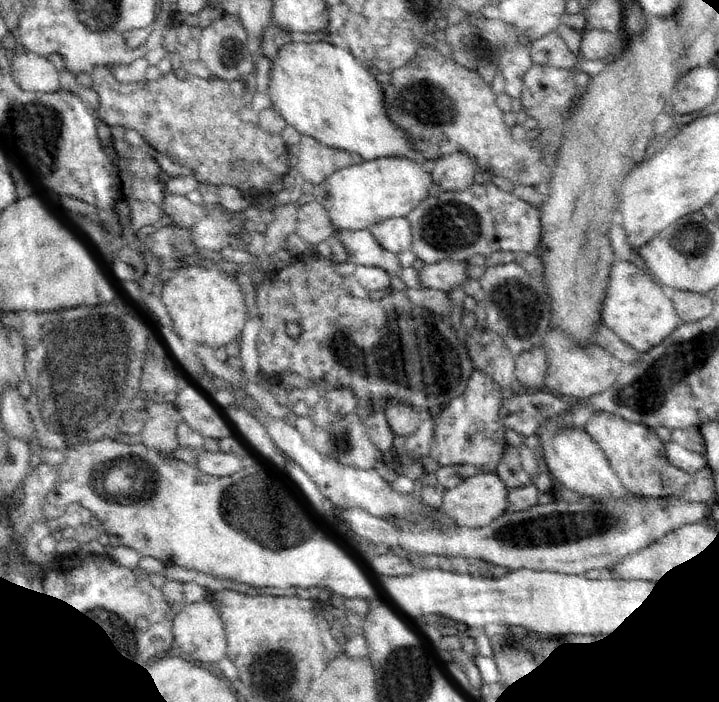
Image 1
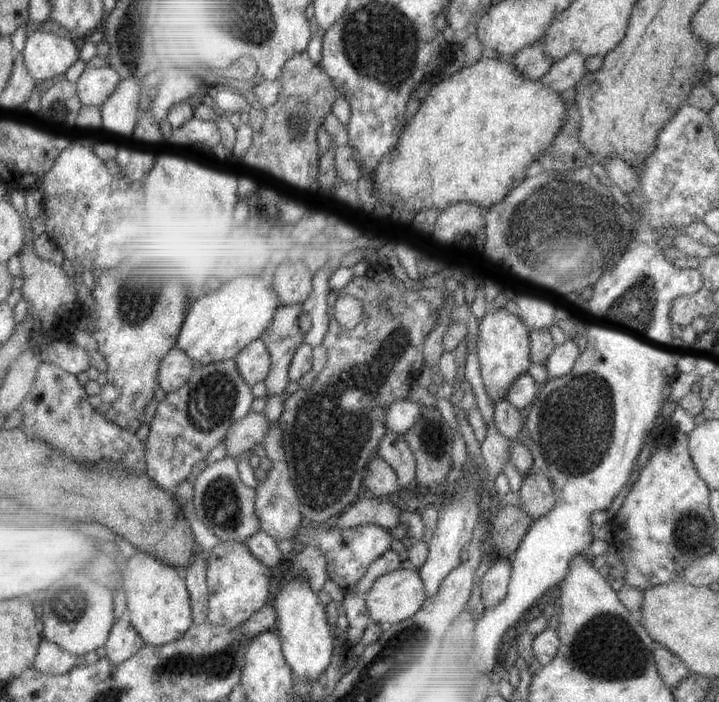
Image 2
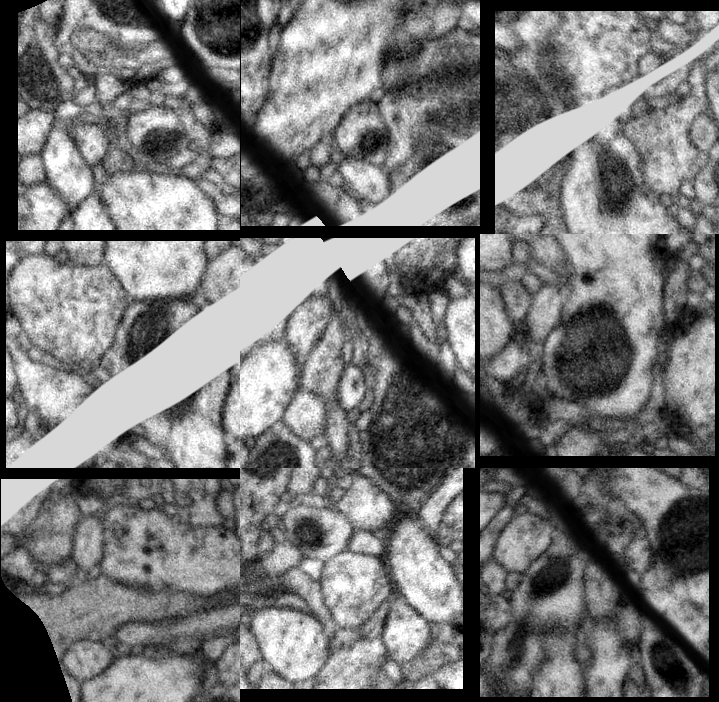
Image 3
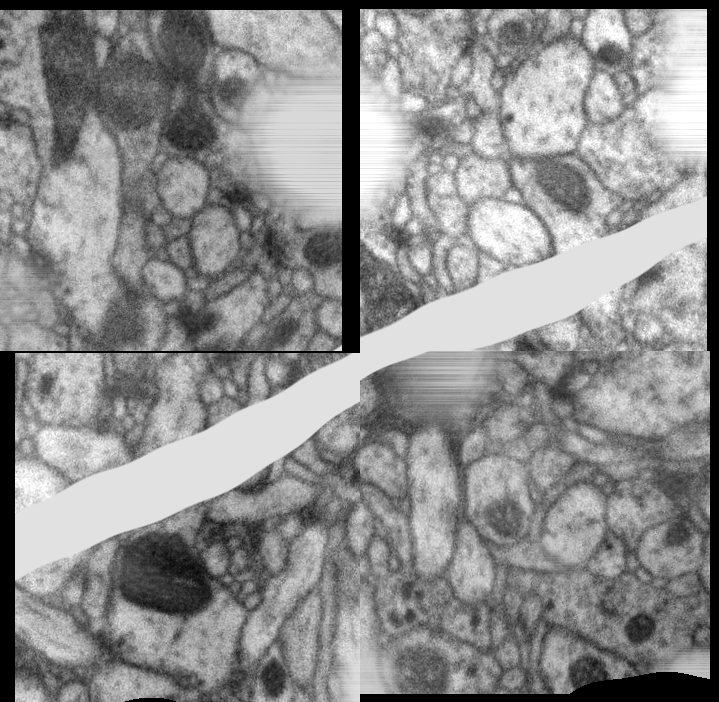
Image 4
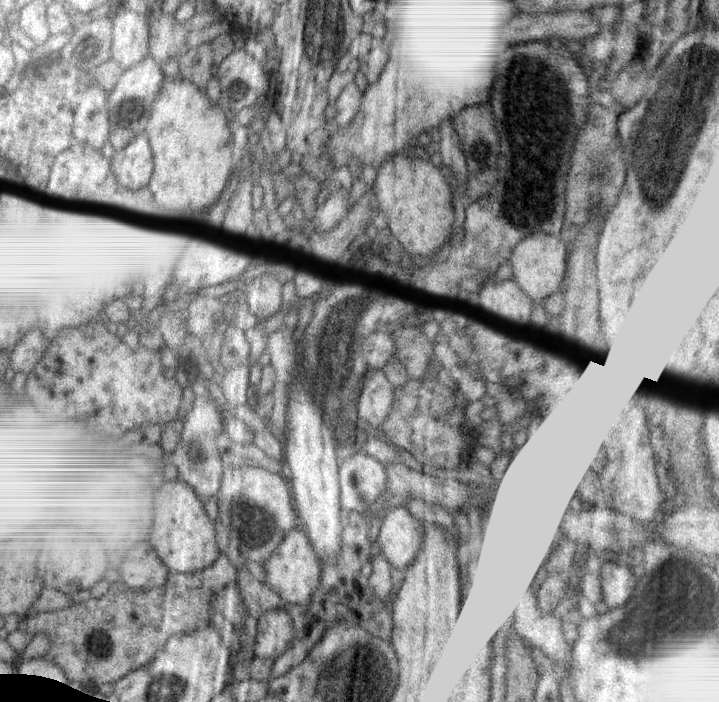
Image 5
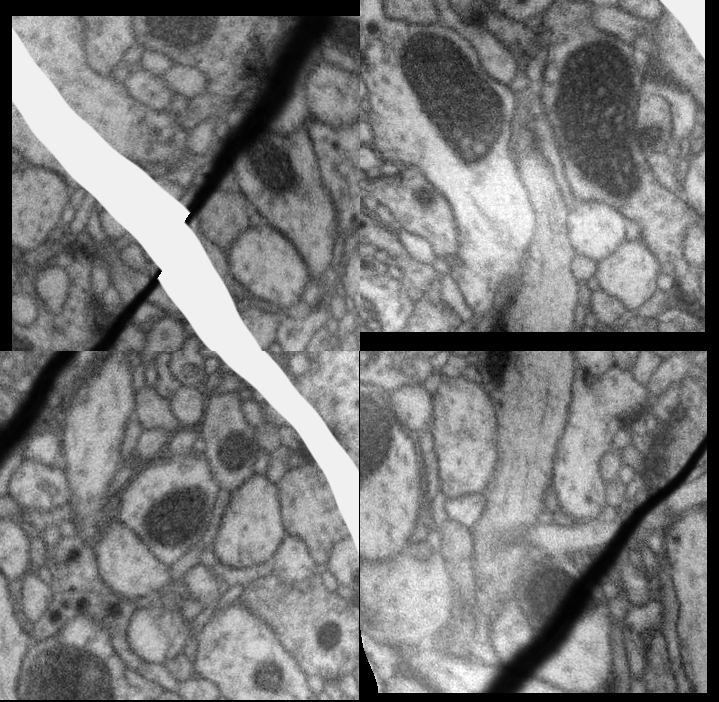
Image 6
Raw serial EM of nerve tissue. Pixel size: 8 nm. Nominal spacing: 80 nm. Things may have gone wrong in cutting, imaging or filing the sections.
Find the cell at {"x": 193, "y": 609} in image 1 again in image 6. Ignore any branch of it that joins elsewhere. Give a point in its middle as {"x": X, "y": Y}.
{"x": 413, "y": 407}

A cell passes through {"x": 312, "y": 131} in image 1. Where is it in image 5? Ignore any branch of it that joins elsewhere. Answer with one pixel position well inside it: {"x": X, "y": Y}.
{"x": 193, "y": 160}

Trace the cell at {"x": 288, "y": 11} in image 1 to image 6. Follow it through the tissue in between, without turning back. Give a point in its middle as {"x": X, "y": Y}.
{"x": 336, "y": 94}

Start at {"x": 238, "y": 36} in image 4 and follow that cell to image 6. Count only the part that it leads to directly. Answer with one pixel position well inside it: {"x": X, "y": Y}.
{"x": 37, "y": 49}

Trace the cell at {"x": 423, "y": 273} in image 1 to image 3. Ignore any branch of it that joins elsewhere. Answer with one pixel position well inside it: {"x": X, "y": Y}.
{"x": 303, "y": 475}

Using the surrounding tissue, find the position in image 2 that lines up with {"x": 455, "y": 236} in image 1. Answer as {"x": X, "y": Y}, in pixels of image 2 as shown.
{"x": 217, "y": 411}

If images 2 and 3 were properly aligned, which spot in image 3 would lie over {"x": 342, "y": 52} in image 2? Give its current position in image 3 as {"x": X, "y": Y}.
{"x": 206, "y": 42}

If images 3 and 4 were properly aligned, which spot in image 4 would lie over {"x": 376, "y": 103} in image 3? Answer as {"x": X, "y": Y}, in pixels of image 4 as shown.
{"x": 214, "y": 61}

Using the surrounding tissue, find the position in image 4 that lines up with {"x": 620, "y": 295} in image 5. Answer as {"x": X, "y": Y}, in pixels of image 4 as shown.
{"x": 95, "y": 206}

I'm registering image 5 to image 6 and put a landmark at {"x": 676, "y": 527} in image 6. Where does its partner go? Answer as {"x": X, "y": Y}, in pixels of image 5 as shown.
{"x": 447, "y": 526}

